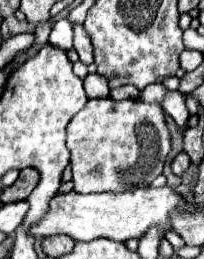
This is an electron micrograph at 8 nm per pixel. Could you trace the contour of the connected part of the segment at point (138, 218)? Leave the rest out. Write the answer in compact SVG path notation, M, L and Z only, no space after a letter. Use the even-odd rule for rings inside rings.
M168 186L136 188L136 190L128 190L128 192L120 192L120 194L78 194L74 190L66 192L66 194L56 192L56 196L48 204L48 212L42 216L38 226L30 228L30 236L46 238L46 236L54 236L54 234L66 234L66 236L74 238L76 242L88 242L88 240L96 240L96 238L110 238L110 240L126 242L130 238L142 238L144 232L152 224L158 224L162 232L170 230L170 212L174 212L174 210L186 210L186 204L184 204L182 196L172 192L172 188L168 188Z

